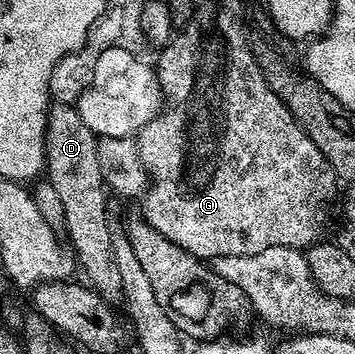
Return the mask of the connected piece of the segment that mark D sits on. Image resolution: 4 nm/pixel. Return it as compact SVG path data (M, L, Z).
M53 104L48 110L48 134L44 148L46 164L46 181L58 191L58 199L62 199L64 212L64 229L68 233L67 244L74 254L75 260L84 268L87 284L95 289L105 301L112 303L122 291L122 275L118 272L118 263L114 263L113 226L108 226L108 201L104 198L106 186L102 179L102 171L98 167L98 138L86 123L82 123L82 115L75 105Z

